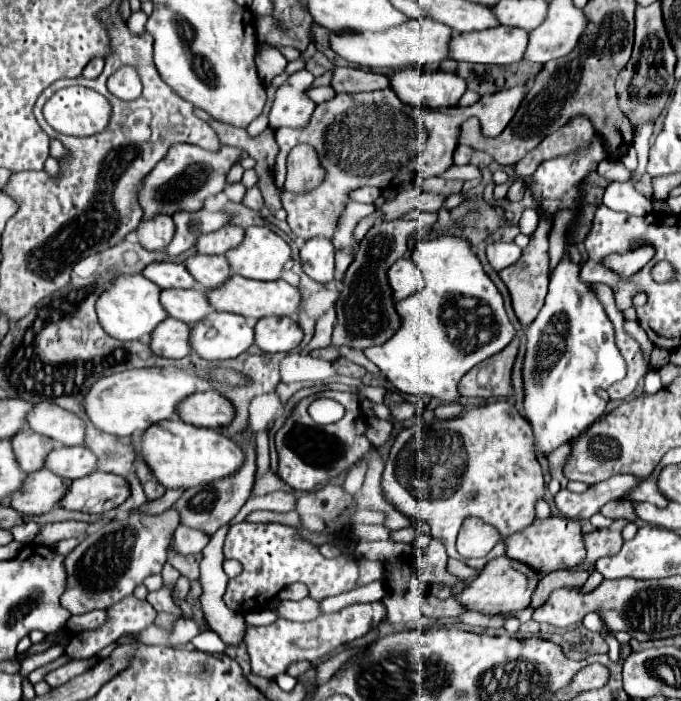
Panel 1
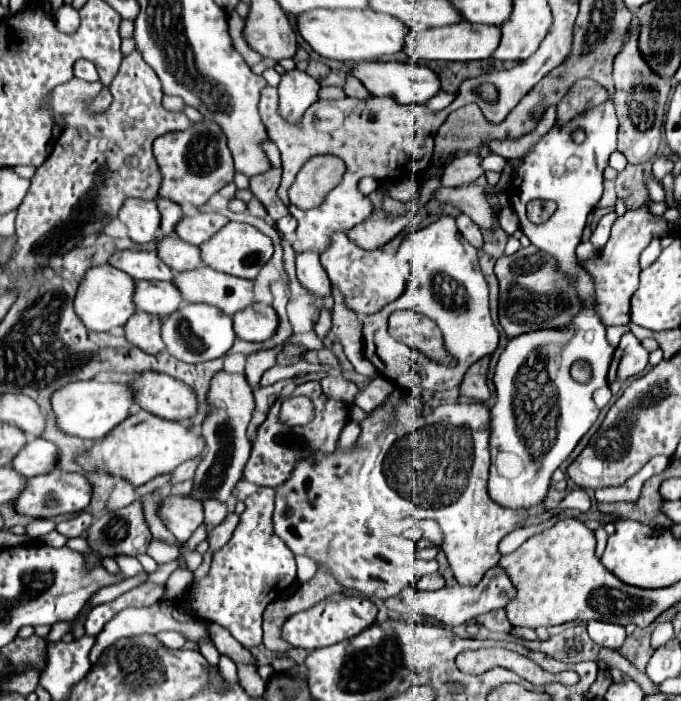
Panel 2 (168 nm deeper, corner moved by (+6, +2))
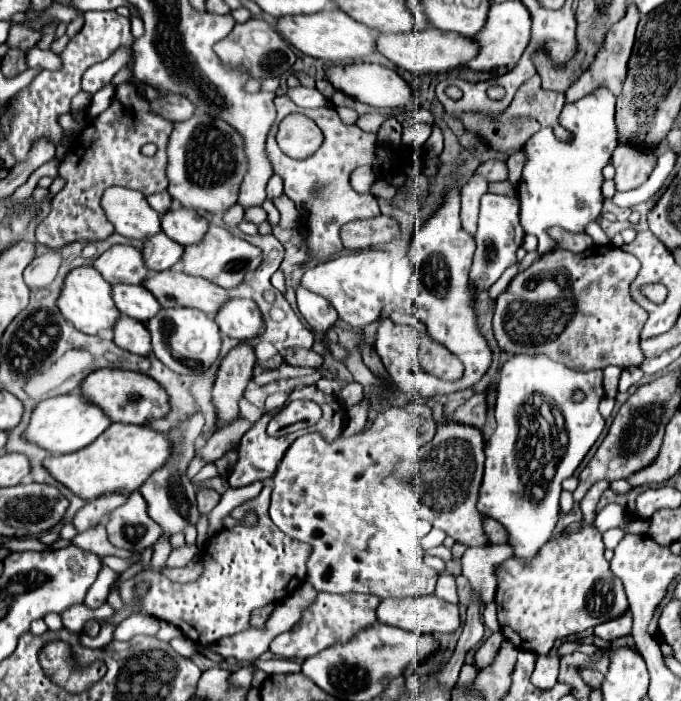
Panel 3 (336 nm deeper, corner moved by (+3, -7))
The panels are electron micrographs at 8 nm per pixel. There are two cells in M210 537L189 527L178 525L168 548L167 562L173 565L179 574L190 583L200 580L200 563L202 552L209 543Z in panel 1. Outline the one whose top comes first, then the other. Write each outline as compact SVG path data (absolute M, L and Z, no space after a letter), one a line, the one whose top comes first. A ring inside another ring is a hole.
M178 525L172 539L172 550L181 556L192 556L202 554L209 543L210 537L189 527Z
M172 546L168 548L167 562L173 565L179 574L186 577L190 583L200 580L200 563L203 560L202 554L192 556L181 556L175 554L172 550Z

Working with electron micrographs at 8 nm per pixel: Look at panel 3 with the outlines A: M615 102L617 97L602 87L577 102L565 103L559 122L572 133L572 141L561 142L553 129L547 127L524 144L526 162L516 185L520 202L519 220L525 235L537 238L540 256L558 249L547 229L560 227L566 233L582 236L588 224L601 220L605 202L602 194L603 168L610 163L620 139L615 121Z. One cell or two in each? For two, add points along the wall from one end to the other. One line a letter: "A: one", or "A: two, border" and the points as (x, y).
A: one

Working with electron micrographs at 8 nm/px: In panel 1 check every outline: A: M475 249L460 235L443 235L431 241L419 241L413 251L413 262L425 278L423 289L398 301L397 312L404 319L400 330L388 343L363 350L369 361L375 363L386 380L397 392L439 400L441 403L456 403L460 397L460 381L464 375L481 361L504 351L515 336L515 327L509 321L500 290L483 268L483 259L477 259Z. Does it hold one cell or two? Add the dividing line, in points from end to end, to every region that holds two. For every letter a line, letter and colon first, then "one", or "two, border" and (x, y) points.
A: one

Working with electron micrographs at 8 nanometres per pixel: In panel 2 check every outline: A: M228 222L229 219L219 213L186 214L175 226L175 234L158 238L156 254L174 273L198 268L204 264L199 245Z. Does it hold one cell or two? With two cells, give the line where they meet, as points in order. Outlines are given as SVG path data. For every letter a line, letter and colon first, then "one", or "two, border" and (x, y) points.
A: two, border (175, 235), (178, 235), (188, 243), (198, 246)

